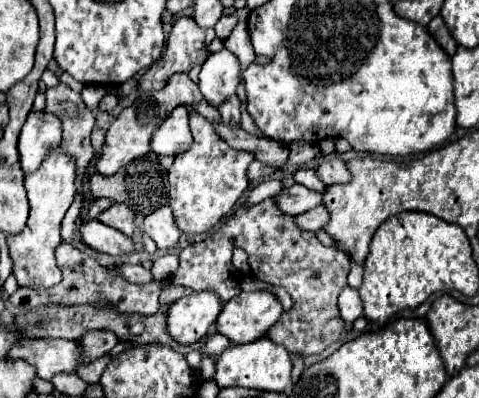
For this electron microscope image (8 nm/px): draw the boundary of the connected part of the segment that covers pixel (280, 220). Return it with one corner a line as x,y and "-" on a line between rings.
276,198
264,200
260,204
254,206
246,206
242,204
222,226
220,232
212,232
204,242
198,242
194,246
188,246
180,252
180,266
178,270
168,278
170,284
174,286
188,286
194,292
202,292
202,290
214,290
216,294
220,294
222,302
228,302
228,274
230,274
230,264
232,264
232,250
234,248
242,248
248,254
250,260
250,268
254,272
254,276
266,284
272,286
282,286
286,288
286,292
292,296
294,300
294,308
288,314
282,314
280,320
272,326
272,330
268,330
268,338
274,344
284,346
290,354
302,354
302,356
310,356
310,354
320,354
324,348
328,348
332,342
340,340
346,330
344,330
344,320
340,318
340,310
338,310
338,294
340,290
346,286
346,276
350,272
350,258
336,248
326,248
324,244
320,244
320,240
314,236
314,232
308,230
300,230
296,226
294,216
284,214
278,206
276,206

